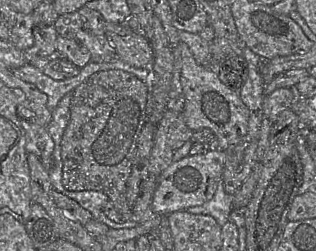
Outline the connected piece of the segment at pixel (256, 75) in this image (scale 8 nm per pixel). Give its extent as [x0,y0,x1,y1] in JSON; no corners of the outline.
[239,46,264,115]

